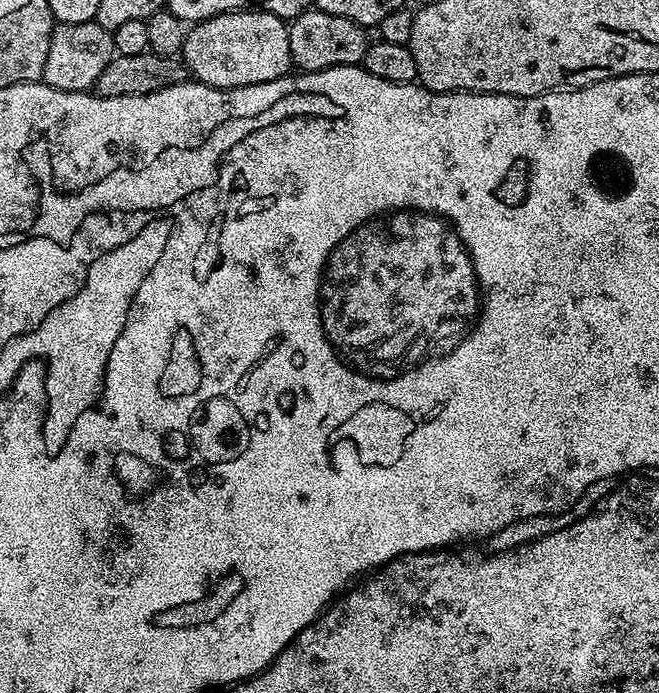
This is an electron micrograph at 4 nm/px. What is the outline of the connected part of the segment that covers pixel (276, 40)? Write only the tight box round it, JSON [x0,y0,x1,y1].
[182,10,294,88]

